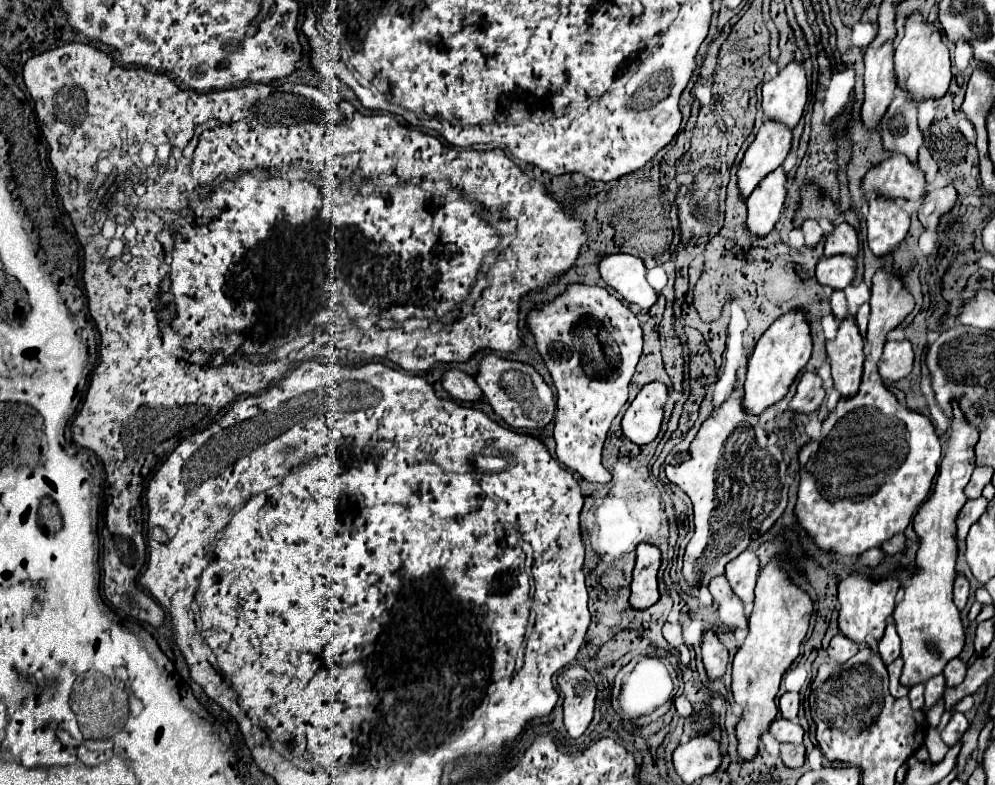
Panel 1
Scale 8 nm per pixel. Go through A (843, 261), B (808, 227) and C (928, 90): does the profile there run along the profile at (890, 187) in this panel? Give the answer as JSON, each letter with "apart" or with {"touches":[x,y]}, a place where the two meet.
{"A":"apart","B":"apart","C":"apart"}

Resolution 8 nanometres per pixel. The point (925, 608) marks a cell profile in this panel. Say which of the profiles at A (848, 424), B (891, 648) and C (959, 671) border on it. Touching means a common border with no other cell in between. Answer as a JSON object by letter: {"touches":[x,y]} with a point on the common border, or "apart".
{"A":{"touches":[930,492]},"B":{"touches":[898,635]},"C":{"touches":[949,661]}}

